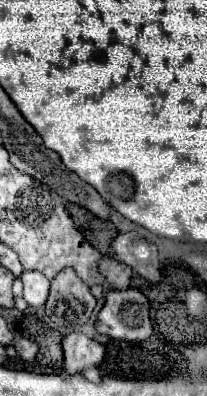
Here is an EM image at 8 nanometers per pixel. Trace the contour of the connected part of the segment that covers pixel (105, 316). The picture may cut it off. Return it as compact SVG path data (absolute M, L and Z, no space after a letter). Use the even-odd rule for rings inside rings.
M136 288L110 290L106 294L106 304L96 318L96 332L106 334L112 340L146 340L152 336L148 308L146 296Z

